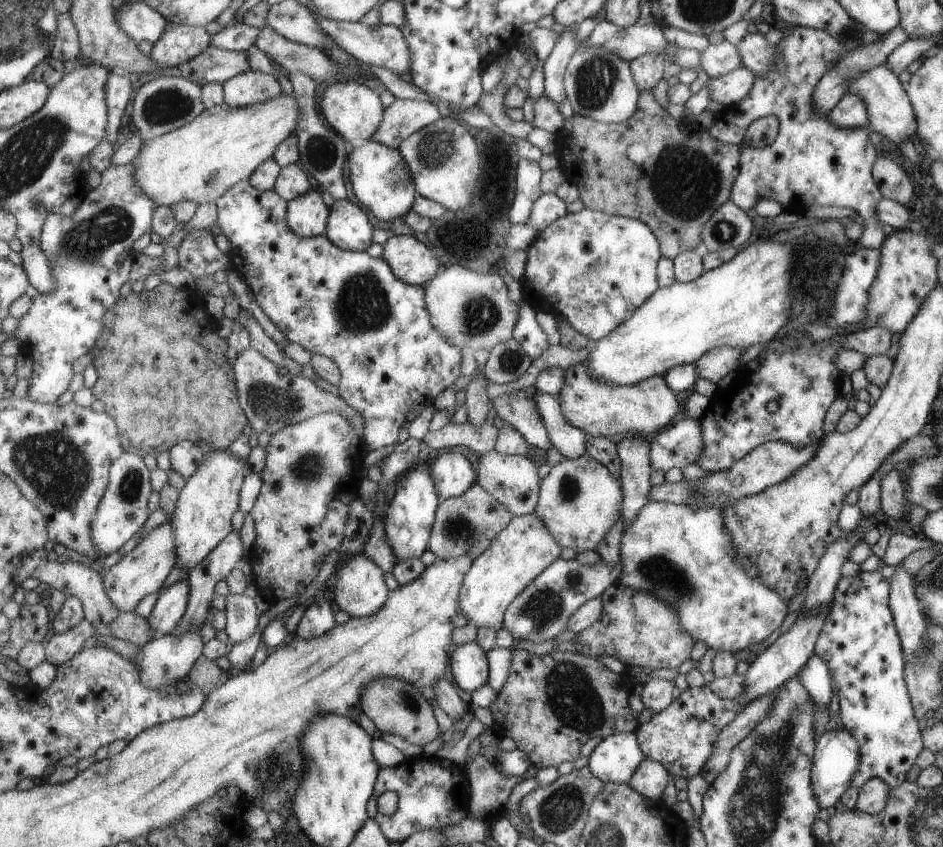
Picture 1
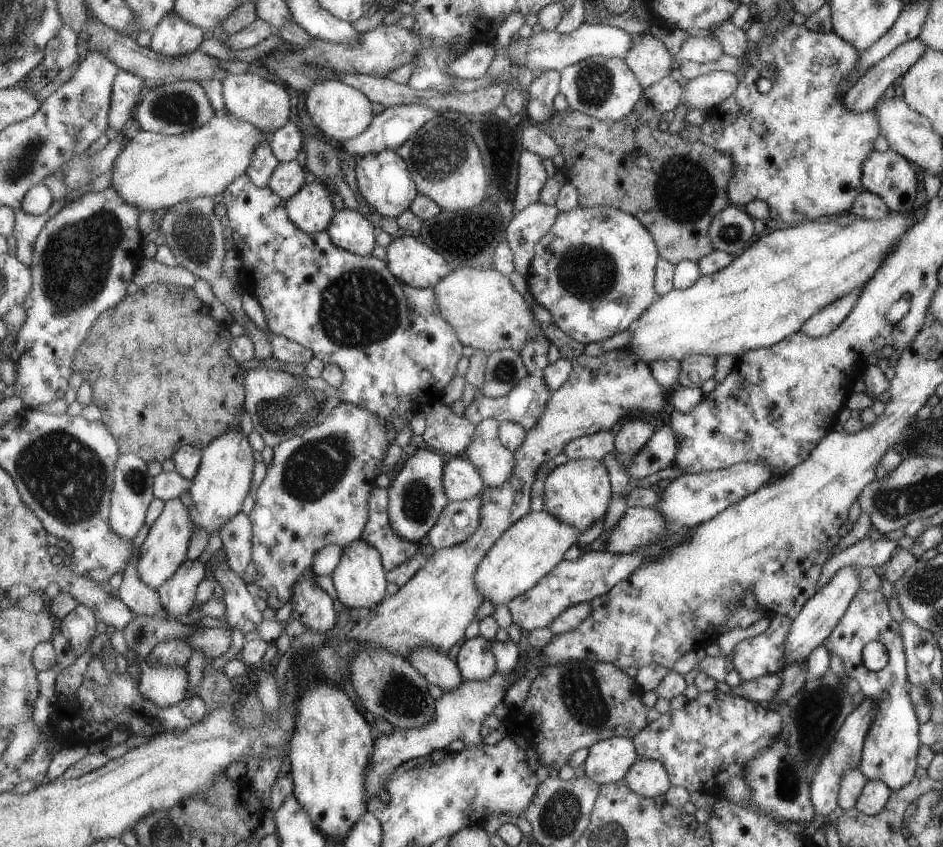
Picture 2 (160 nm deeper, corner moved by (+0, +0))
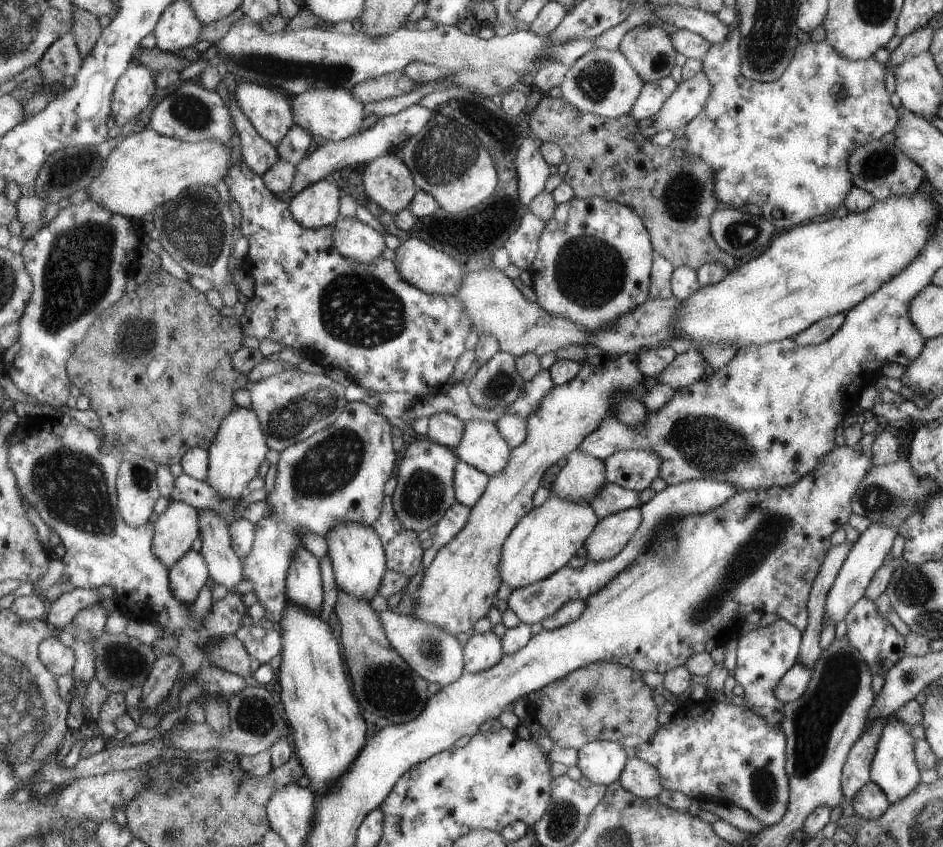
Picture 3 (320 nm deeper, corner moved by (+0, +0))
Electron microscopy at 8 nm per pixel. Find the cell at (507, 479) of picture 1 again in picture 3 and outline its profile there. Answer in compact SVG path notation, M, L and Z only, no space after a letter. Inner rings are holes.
M475 419L465 423L461 444L455 451L461 461L492 477L509 464L512 449L494 422Z

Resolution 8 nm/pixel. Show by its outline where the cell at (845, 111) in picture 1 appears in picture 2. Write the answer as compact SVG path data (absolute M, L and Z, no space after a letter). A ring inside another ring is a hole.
M918 37L897 46L846 90L843 104L849 111L865 112L874 109L877 98L892 88L893 81L902 76L923 55L925 48Z

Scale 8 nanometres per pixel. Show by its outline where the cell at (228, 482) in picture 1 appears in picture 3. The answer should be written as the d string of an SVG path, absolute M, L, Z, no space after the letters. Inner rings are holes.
M236 407L223 421L220 433L208 450L210 454L209 476L206 480L222 499L237 499L248 493L247 484L259 474L259 468L269 452L268 438L256 410Z

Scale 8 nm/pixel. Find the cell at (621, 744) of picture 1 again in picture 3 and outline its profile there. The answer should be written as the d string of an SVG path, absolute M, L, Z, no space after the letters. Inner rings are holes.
M593 741L578 750L577 766L593 784L609 786L620 780L631 750L611 741Z

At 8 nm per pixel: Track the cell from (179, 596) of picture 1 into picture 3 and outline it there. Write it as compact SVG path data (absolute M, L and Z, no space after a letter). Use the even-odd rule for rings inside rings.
M190 550L170 568L174 593L186 603L193 604L201 589L212 578L210 568L201 552Z

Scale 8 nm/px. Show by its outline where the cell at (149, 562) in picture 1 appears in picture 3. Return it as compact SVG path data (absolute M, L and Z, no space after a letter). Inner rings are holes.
M170 500L166 511L155 522L153 550L171 568L200 537L199 509L188 502Z

